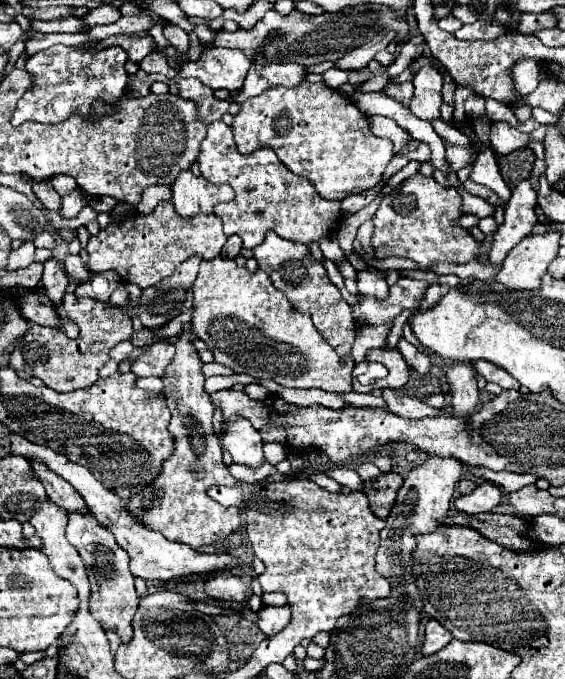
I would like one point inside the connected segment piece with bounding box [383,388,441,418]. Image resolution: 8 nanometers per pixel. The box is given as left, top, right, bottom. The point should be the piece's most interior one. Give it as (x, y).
(404, 406)

